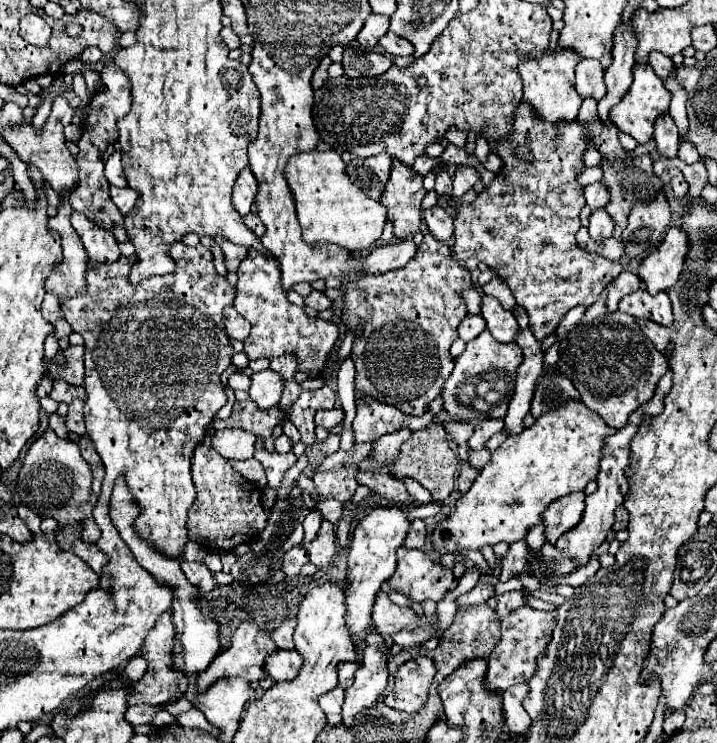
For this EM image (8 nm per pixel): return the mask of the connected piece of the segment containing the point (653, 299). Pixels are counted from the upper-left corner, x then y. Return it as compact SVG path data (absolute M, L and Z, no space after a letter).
M641 284L635 294L625 296L619 302L619 310L625 314L631 314L635 318L653 320L653 322L663 324L663 326L673 324L673 312L671 312L671 302L669 302L667 292L653 296L645 290L645 284Z

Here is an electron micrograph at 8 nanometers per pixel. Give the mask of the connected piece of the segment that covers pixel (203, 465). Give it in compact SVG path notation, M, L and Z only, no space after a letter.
M199 444L195 448L193 460L191 460L191 474L193 474L193 484L197 488L197 498L188 511L187 528L189 528L189 540L195 540L203 544L205 548L219 548L219 550L233 550L243 542L253 540L267 524L267 514L261 508L261 488L255 486L253 482L247 482L243 476L239 476L221 454L215 454L213 448Z

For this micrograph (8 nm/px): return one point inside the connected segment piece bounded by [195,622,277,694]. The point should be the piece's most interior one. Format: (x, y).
(245, 656)

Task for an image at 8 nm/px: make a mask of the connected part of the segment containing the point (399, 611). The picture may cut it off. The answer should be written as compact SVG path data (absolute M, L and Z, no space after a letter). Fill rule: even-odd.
M379 592L373 606L373 624L383 636L399 630L413 632L419 628L419 616L413 608L401 608L393 604L385 592Z

